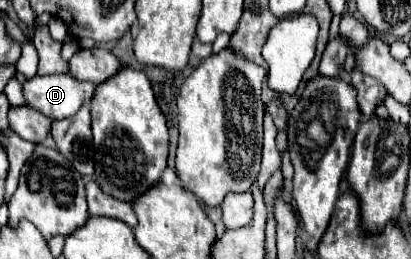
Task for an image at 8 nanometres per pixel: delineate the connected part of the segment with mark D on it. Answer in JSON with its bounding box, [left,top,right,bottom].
[23,75,93,119]

